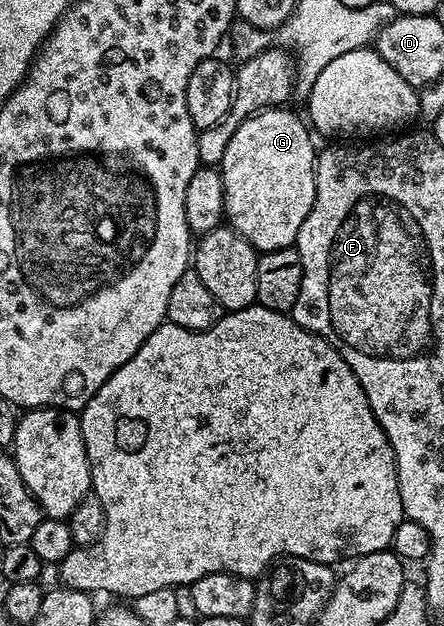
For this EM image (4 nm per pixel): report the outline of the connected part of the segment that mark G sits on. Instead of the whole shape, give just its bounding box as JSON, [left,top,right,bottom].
[221,106,317,254]

